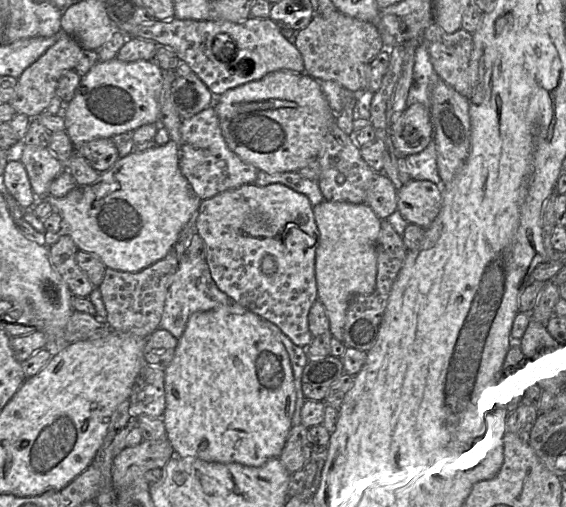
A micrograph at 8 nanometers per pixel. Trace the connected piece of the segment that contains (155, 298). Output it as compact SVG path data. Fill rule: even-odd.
M173 248L166 257L139 272L106 268L103 281L96 289L100 291L107 311L105 322L112 331L147 339L160 327L167 293L178 264L179 258Z

